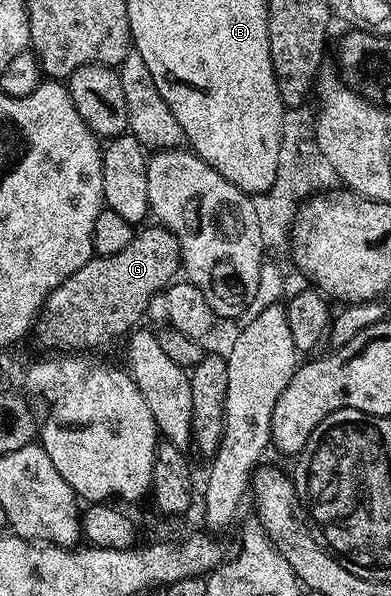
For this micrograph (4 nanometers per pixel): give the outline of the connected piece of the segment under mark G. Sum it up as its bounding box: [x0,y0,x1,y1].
[37,225,181,352]

